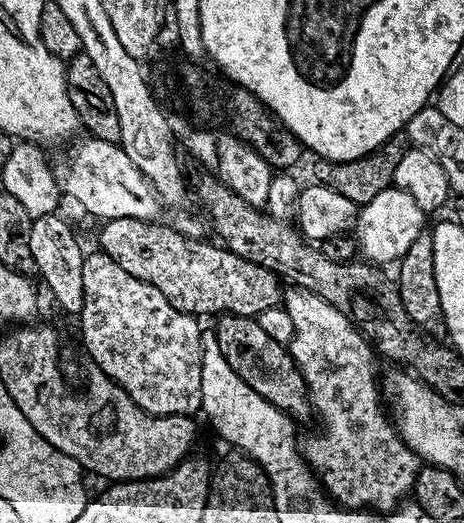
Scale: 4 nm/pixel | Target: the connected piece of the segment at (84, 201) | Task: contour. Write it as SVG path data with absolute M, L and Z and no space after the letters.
M89 137L78 147L73 153L73 158L69 161L69 167L63 175L63 189L66 196L74 197L87 212L93 217L101 217L105 221L111 219L119 219L120 217L130 217L131 219L139 219L140 221L156 222L157 217L163 210L163 202L157 196L155 190L149 186L149 181L141 172L139 167L135 167L135 163L131 163L131 159L127 159L127 155L122 151L120 144L111 141L100 141L98 137Z

